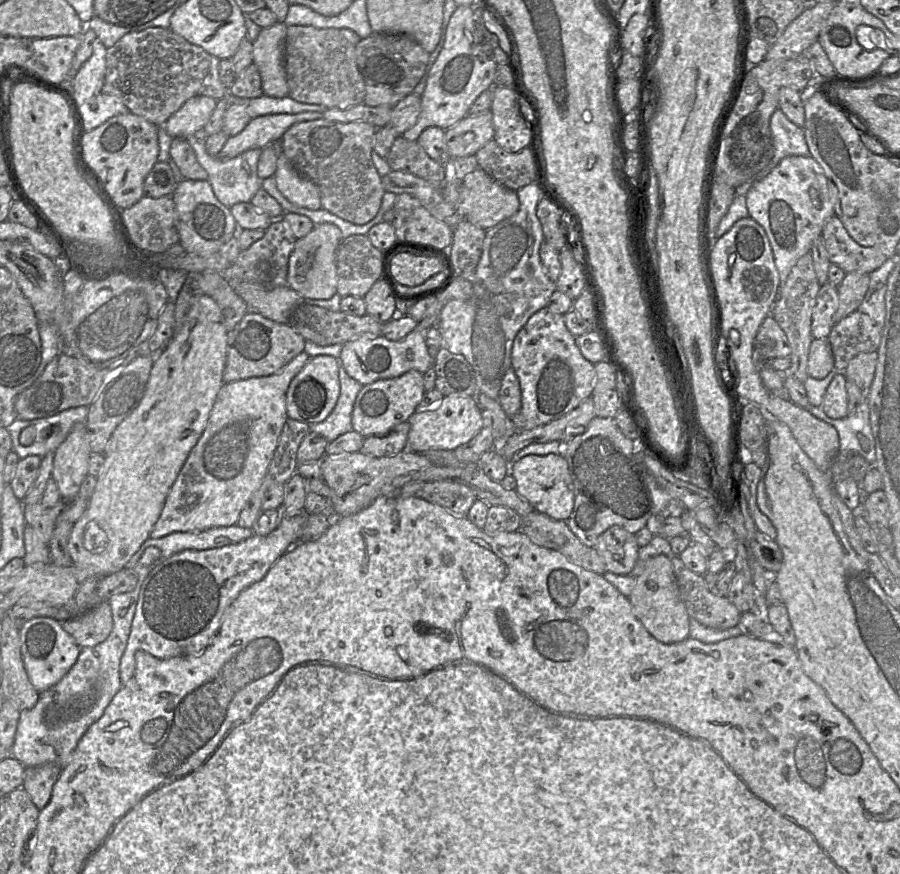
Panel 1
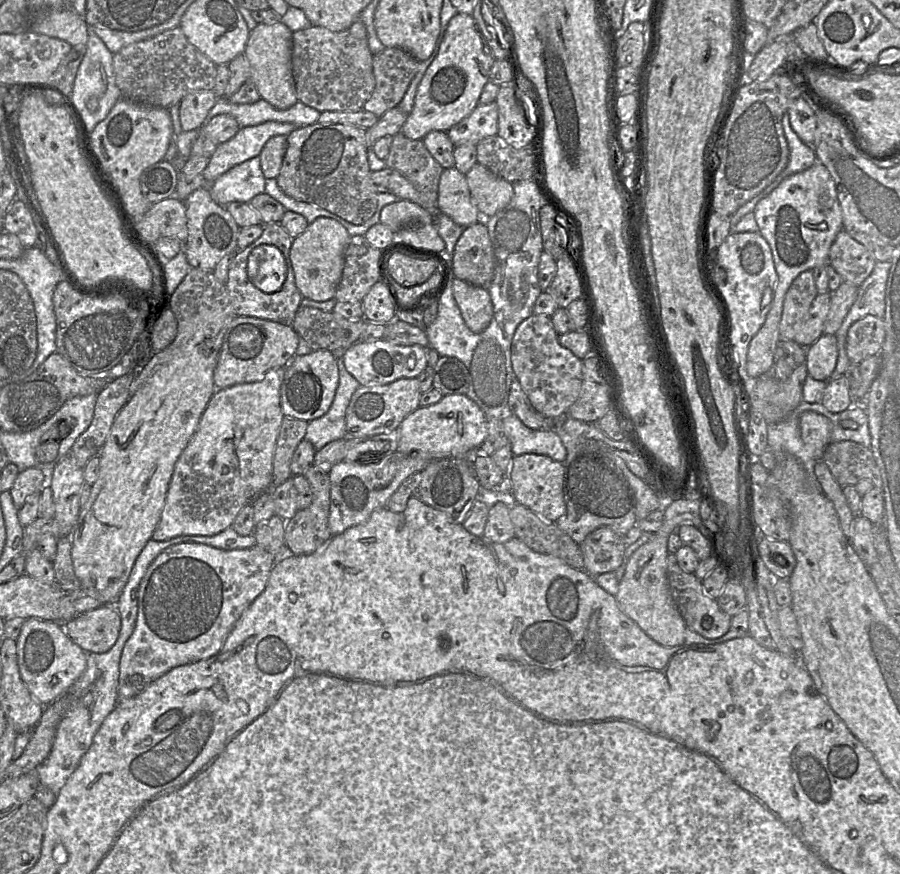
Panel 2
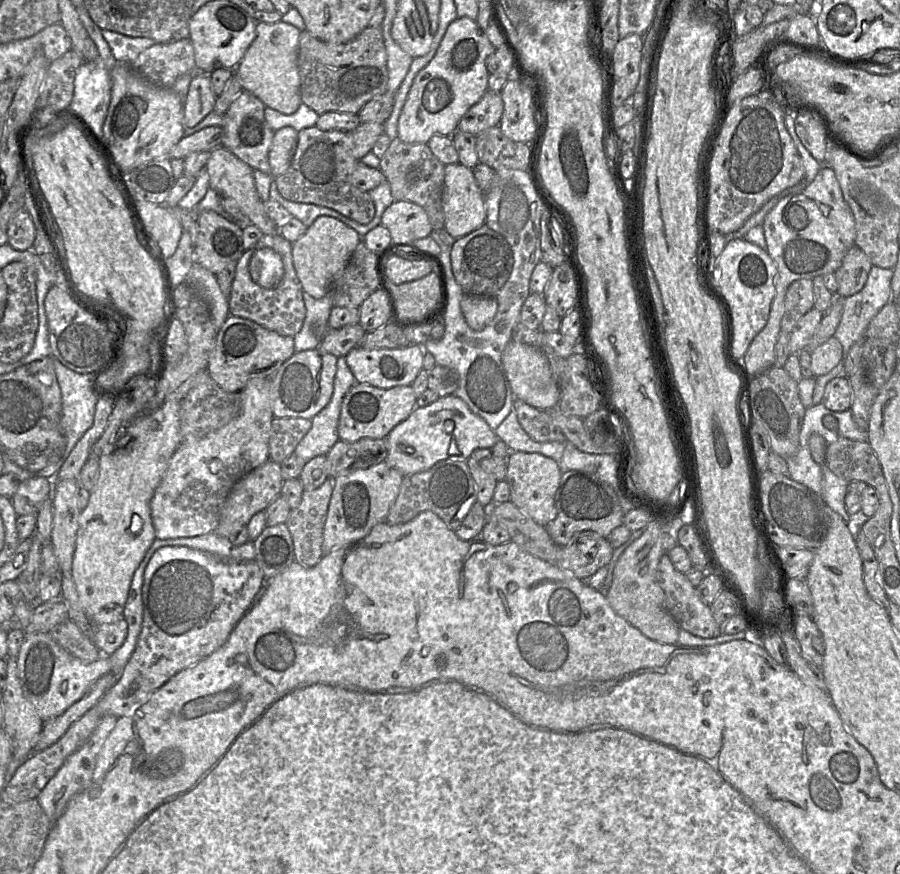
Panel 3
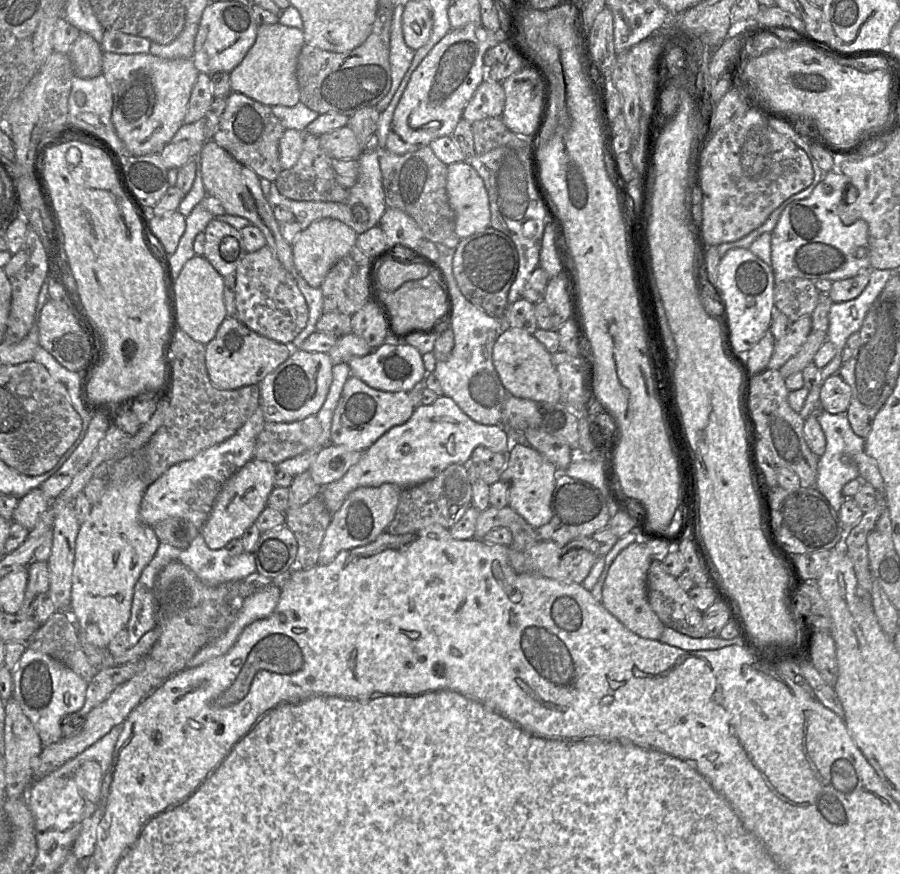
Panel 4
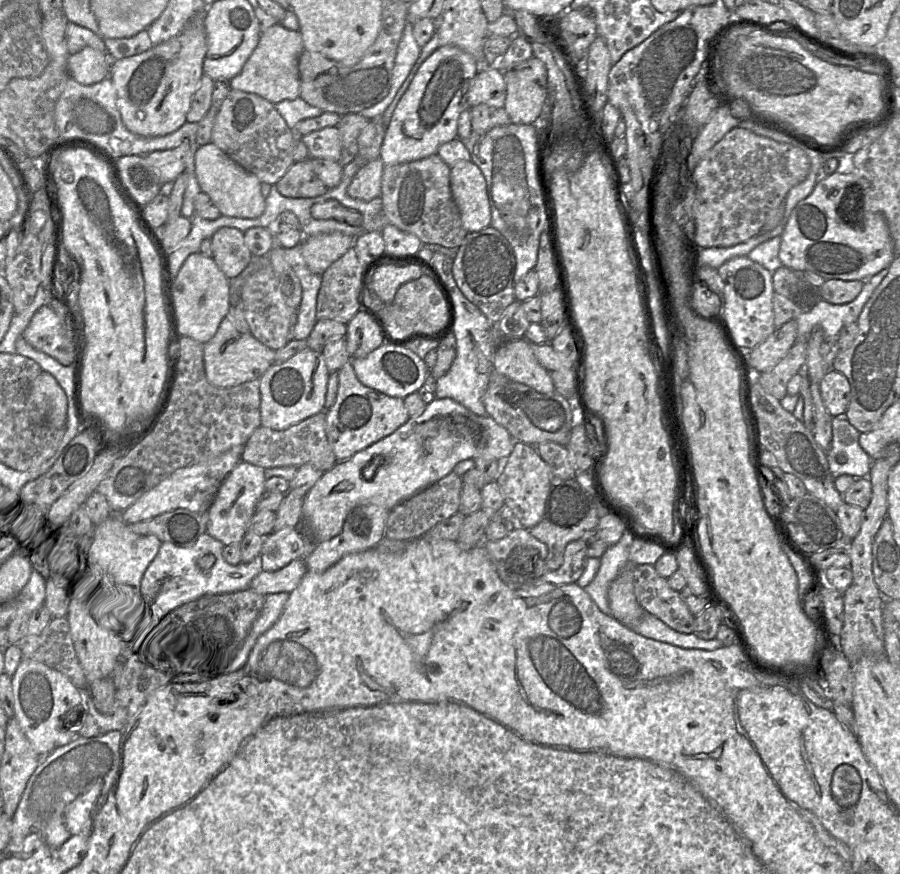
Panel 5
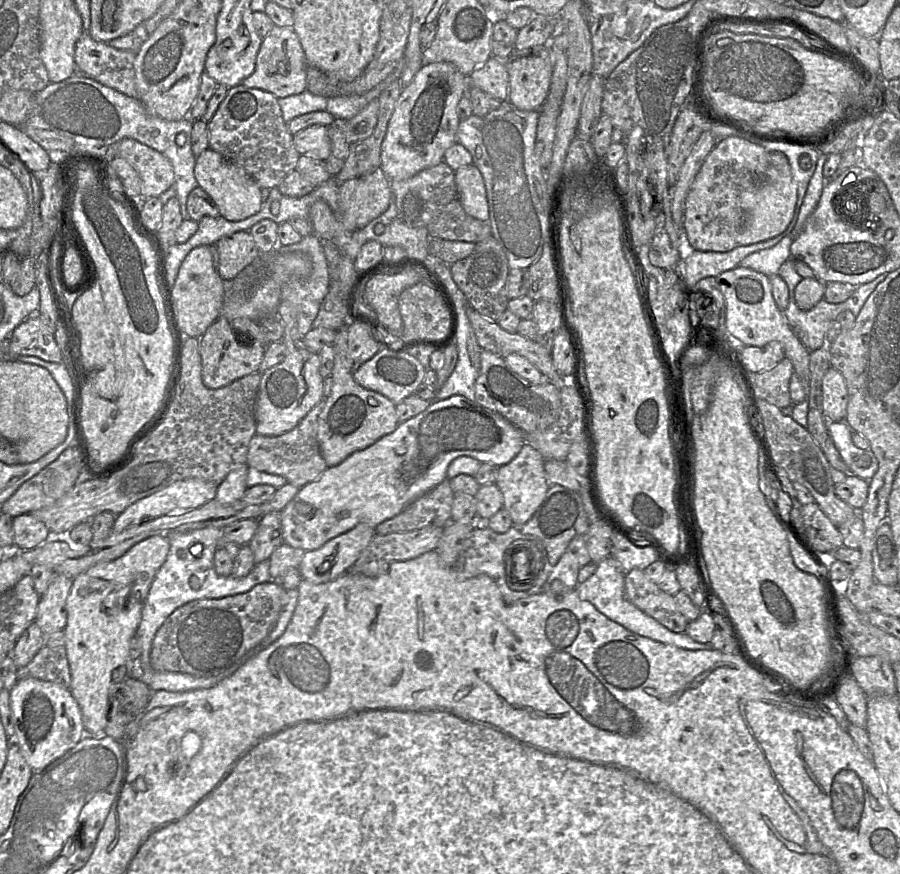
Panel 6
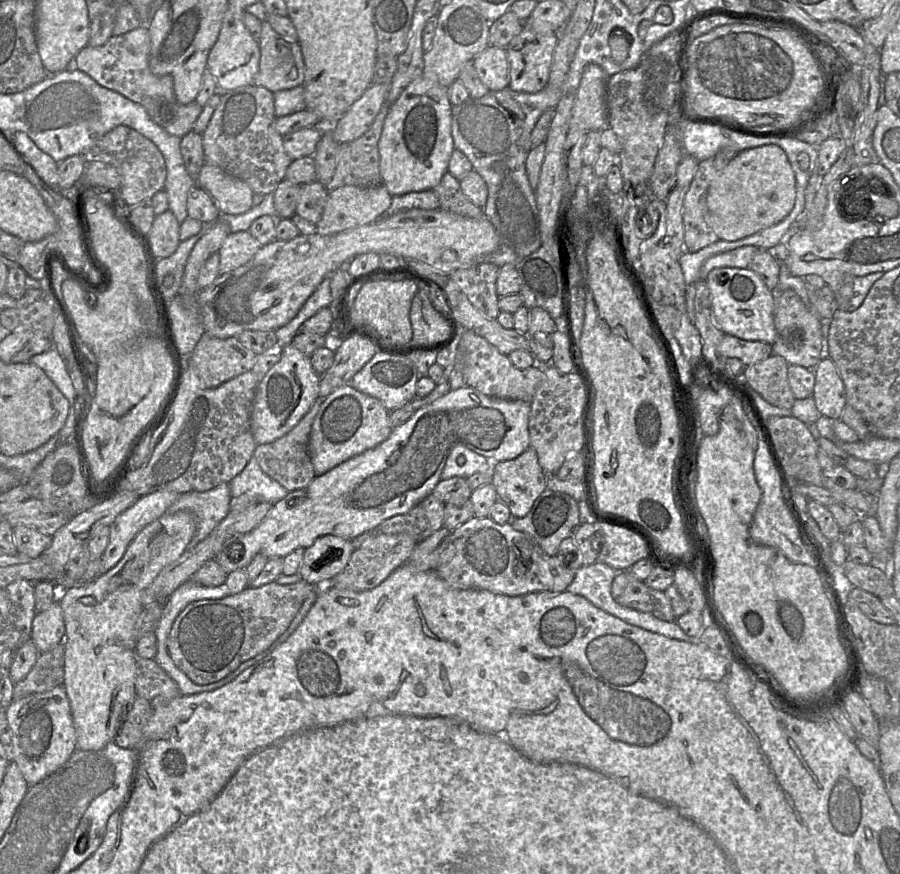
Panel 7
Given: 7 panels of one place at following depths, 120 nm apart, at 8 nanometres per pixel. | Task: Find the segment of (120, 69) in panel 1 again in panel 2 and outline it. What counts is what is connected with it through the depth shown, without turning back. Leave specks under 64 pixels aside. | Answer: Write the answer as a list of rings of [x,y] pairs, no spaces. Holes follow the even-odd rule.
[[[179,26],[130,44],[113,54],[115,82],[122,98],[169,109],[189,93],[213,90],[217,65],[191,44]]]

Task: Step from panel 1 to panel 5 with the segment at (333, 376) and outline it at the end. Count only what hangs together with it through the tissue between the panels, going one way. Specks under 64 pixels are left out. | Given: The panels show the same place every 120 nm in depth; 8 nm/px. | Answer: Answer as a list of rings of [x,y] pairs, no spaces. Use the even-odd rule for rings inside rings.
[[[305,349],[283,363],[274,363],[259,379],[261,425],[285,430],[324,410],[330,371],[321,350]]]

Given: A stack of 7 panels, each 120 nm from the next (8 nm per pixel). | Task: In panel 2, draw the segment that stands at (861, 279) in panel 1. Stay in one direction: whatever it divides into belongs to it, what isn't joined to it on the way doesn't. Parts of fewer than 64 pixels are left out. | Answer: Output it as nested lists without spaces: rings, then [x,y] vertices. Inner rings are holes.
[[[842,282],[838,289],[831,292],[829,313],[824,323],[824,334],[835,335],[841,327],[858,294],[858,287]]]

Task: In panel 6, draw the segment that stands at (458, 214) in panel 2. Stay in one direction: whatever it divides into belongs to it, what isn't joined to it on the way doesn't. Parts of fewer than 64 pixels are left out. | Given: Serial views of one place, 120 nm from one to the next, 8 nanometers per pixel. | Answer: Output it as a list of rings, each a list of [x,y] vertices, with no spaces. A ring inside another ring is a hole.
[[[472,163],[454,171],[460,203],[465,212],[478,220],[489,222],[489,205],[483,177]]]

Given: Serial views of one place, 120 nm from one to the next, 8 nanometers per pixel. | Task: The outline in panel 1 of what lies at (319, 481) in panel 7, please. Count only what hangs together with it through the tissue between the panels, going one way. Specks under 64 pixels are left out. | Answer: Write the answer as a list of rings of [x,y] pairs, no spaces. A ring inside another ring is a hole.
[[[463,395],[444,396],[434,407],[416,410],[407,421],[410,424],[407,448],[418,453],[429,450],[454,450],[468,443],[484,427],[476,398]]]

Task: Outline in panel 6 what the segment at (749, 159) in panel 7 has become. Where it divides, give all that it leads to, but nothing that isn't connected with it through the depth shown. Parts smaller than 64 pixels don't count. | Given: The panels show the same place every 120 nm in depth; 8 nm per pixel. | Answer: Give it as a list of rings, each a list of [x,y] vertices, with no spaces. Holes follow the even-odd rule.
[[[770,152],[767,174],[755,188],[740,195],[740,206],[745,212],[744,229],[737,236],[737,245],[745,246],[771,239],[782,233],[793,218],[797,202],[797,184],[791,173],[788,158],[782,152]]]

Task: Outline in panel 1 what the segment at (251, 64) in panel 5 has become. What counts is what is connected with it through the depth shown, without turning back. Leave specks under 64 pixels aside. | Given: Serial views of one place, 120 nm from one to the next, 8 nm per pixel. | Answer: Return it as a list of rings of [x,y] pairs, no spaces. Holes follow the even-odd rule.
[[[276,22],[262,28],[253,45],[253,63],[257,66],[264,95],[275,98],[288,96],[285,70],[285,39],[287,25]]]

